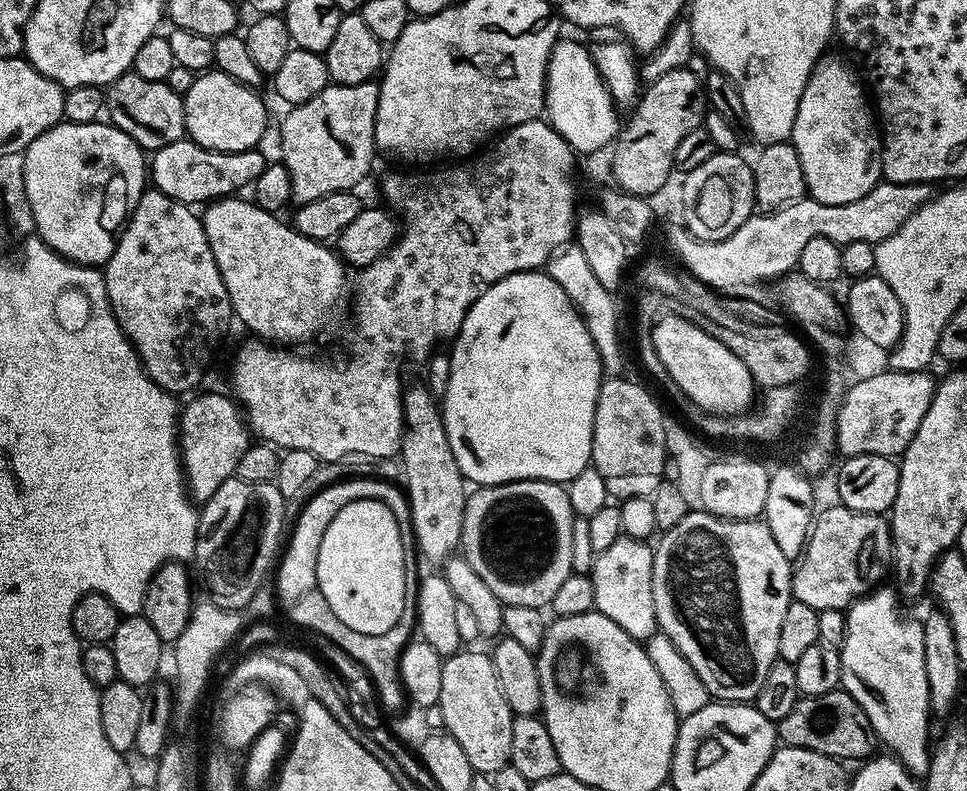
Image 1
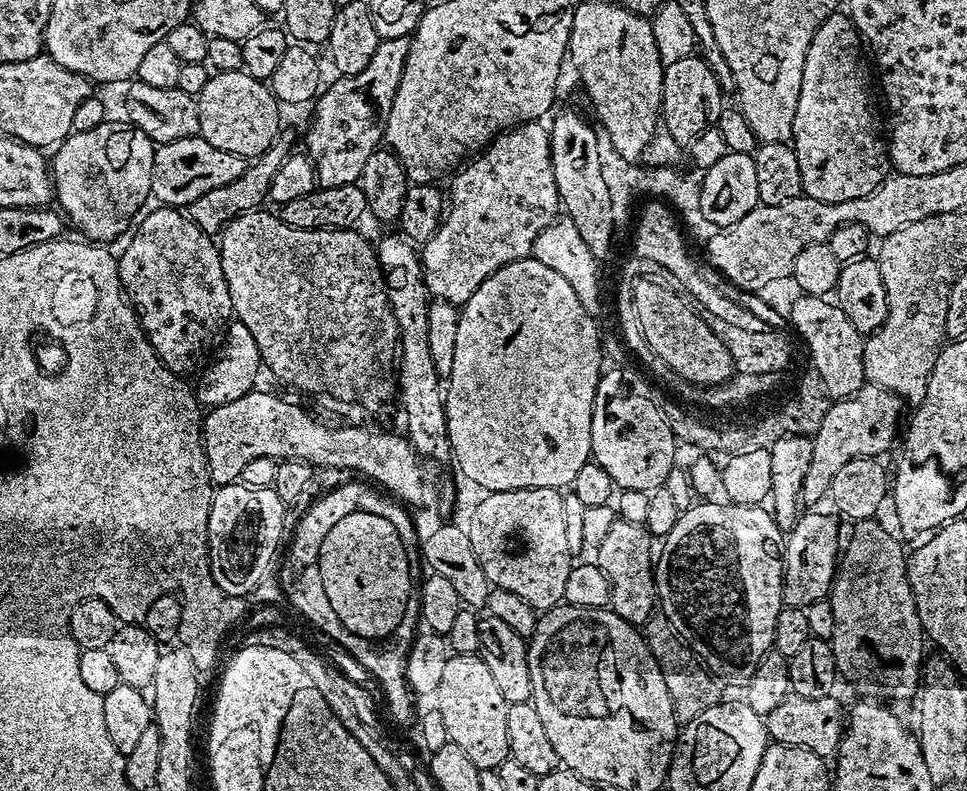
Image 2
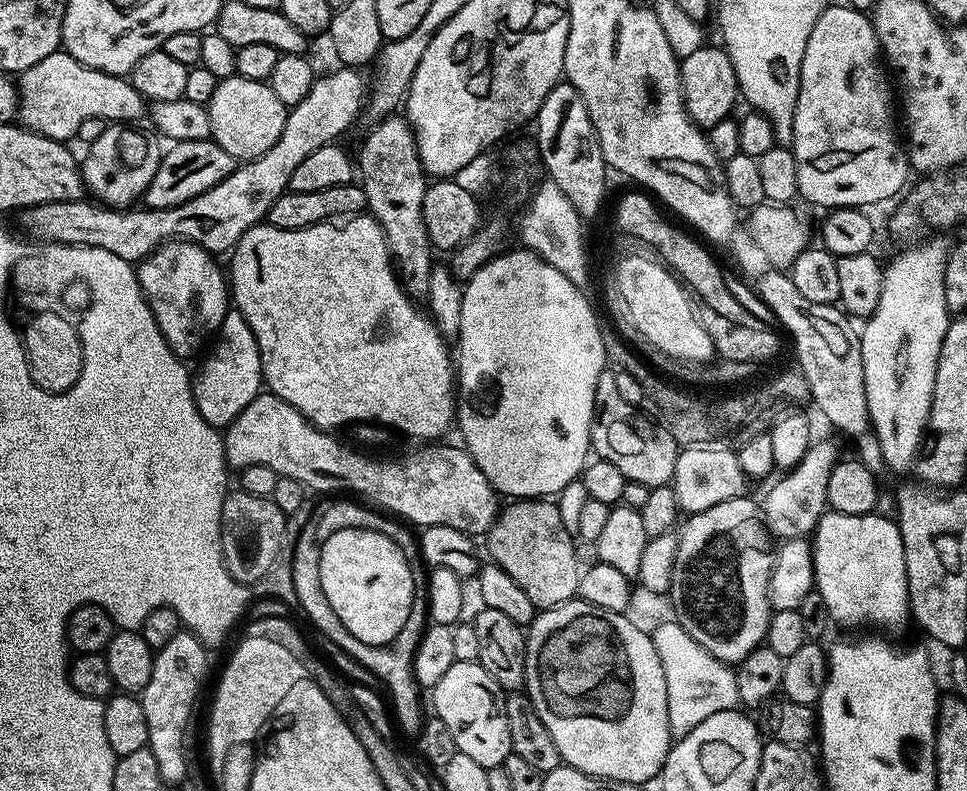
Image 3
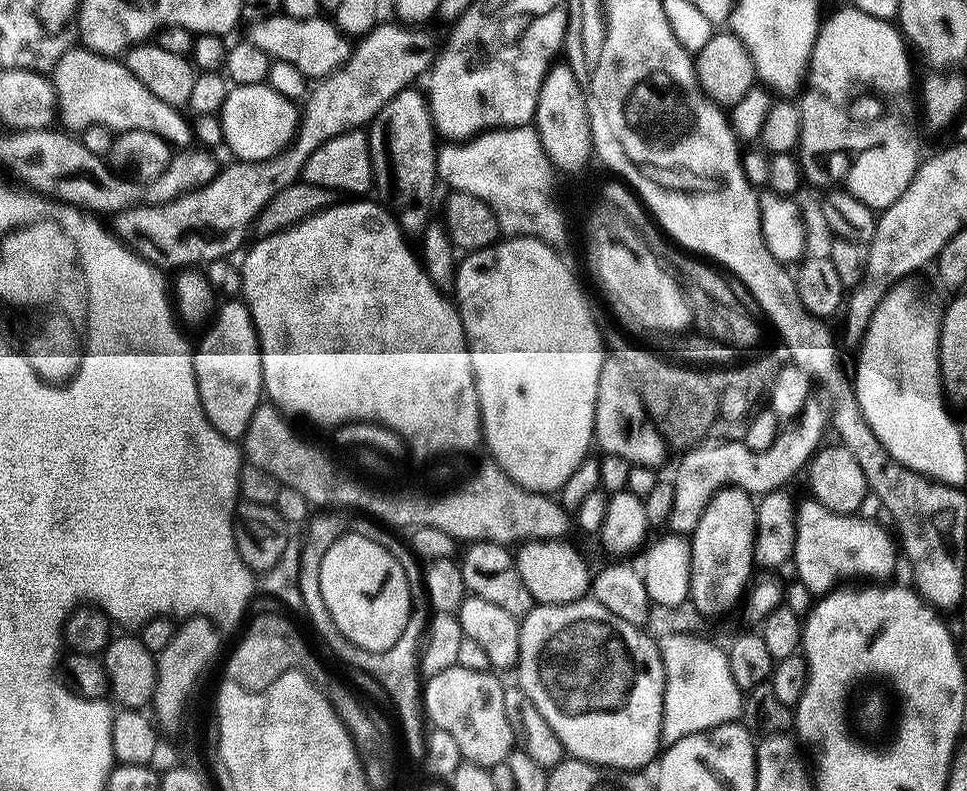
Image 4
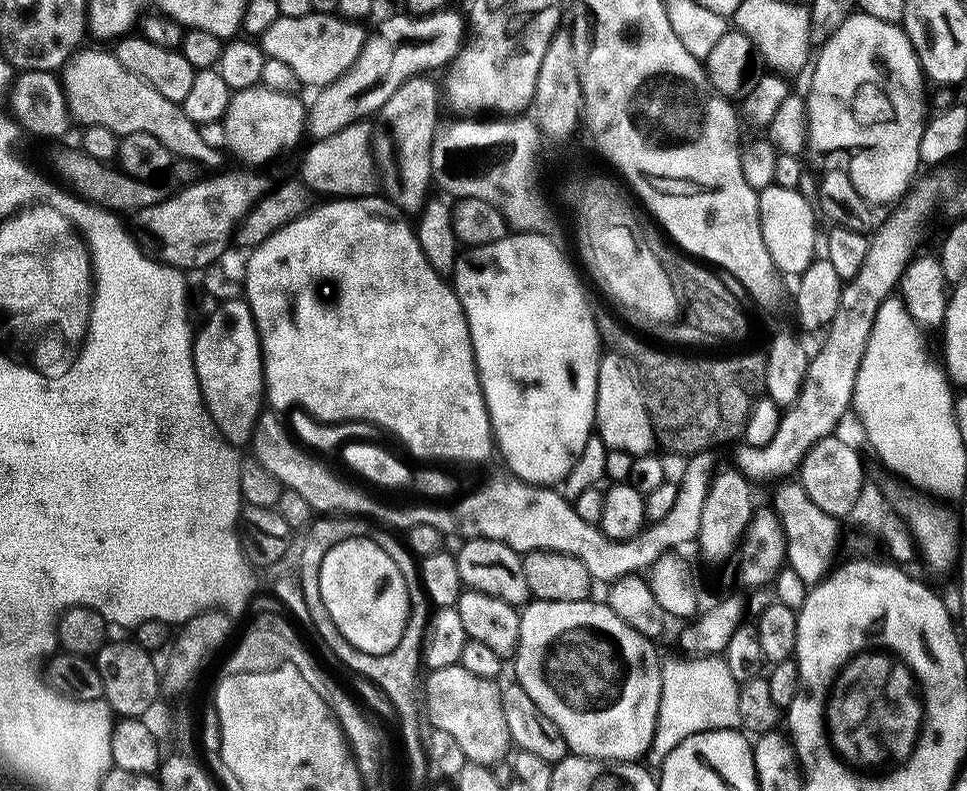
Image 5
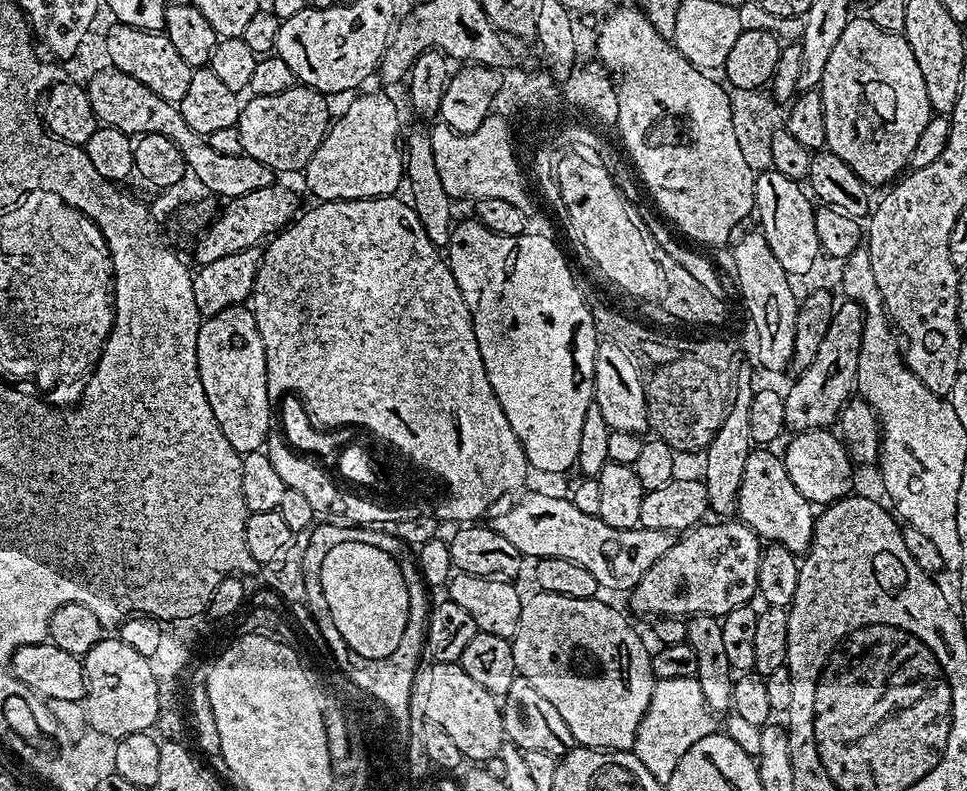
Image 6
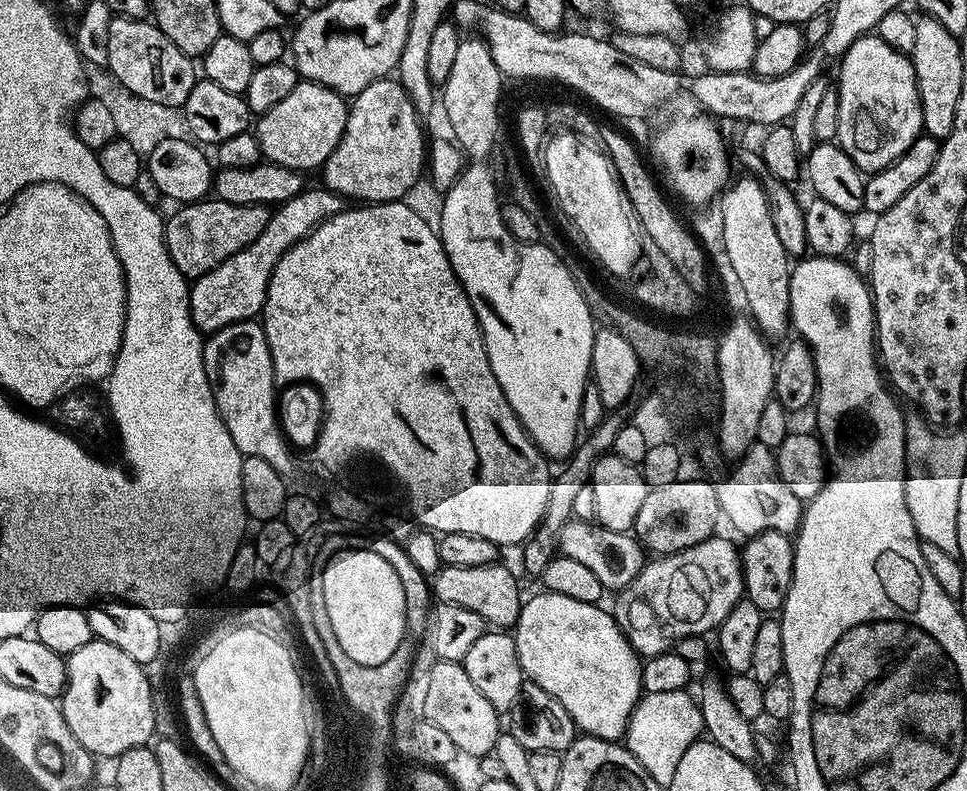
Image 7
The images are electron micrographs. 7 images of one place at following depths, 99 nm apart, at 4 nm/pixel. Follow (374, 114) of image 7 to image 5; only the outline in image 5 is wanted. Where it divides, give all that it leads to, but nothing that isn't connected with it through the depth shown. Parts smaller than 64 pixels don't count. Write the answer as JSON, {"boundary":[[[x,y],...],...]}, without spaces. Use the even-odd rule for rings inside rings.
{"boundary":[[[367,119],[338,130],[338,134],[330,134],[330,138],[312,140],[309,148],[303,149],[304,157],[300,160],[299,179],[308,188],[309,193],[321,192],[324,198],[355,198],[358,196],[371,196],[378,188],[378,163],[374,155],[374,135]]]}

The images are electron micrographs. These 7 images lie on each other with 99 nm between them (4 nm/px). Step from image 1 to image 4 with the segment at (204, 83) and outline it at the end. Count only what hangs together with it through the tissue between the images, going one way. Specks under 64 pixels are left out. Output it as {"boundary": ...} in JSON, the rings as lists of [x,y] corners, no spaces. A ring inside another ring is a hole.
{"boundary":[[[268,83],[229,87],[226,102],[218,113],[223,143],[233,152],[240,162],[250,160],[268,160],[277,156],[281,150],[288,147],[296,138],[298,127],[298,108],[293,101],[278,94]]]}

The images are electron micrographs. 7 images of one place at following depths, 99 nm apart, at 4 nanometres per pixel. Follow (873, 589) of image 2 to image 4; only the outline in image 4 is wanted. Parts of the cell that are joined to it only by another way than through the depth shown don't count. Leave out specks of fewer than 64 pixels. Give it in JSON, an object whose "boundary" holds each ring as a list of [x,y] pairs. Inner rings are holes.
{"boundary":[[[805,499],[806,502],[798,508],[796,519],[796,551],[794,553],[794,565],[799,583],[805,584],[813,594],[827,594],[843,580],[852,580],[855,576],[865,576],[868,582],[884,582],[888,575],[896,568],[896,552],[898,556],[898,544],[893,533],[875,524],[872,520],[863,520],[863,515],[853,514],[843,516],[837,512],[826,510],[816,500]]]}

